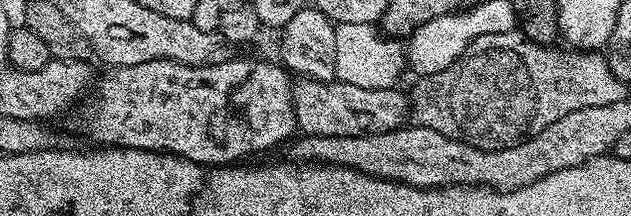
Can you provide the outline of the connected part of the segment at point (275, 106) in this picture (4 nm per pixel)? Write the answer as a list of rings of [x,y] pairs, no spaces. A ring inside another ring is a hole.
[[[151,59],[147,63],[116,66],[115,71],[109,71],[102,81],[100,78],[96,82],[91,96],[76,110],[77,125],[101,147],[151,149],[210,167],[232,165],[249,159],[245,157],[252,153],[261,153],[276,145],[284,146],[297,129],[294,82],[290,74],[277,63],[237,60],[214,65],[184,65],[178,61]]]

